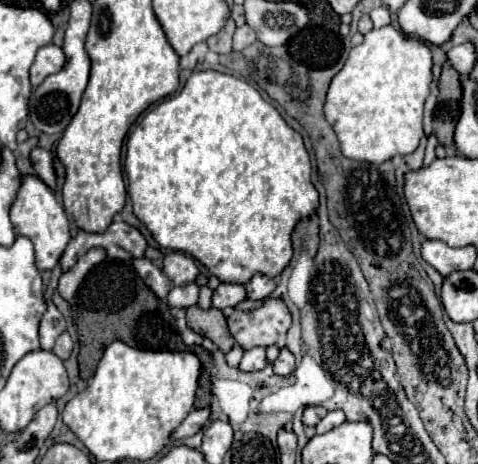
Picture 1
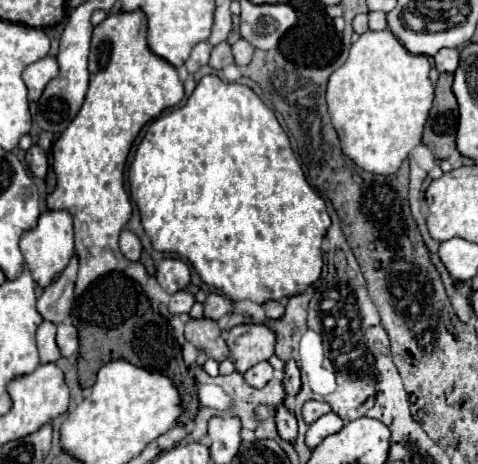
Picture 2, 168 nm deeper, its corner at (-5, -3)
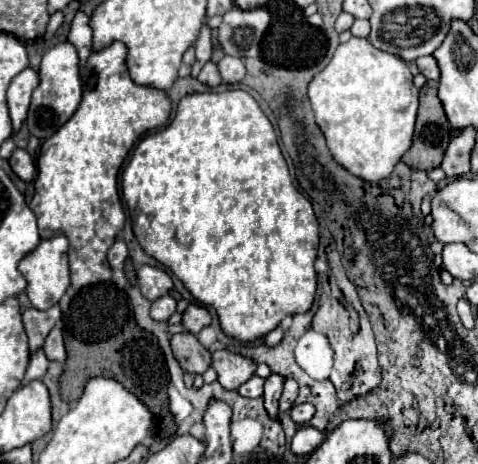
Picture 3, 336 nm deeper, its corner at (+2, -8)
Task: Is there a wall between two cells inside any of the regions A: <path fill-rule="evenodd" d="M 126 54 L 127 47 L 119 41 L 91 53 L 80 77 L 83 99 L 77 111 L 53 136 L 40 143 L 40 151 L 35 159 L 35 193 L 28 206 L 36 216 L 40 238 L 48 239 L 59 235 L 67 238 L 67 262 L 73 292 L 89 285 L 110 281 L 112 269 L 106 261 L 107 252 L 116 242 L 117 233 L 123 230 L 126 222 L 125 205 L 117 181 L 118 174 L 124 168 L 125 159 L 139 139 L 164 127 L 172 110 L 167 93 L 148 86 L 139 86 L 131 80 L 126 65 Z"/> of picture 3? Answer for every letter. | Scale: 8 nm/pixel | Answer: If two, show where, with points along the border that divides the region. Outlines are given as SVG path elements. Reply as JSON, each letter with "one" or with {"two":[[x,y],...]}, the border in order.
{"A":"one"}

